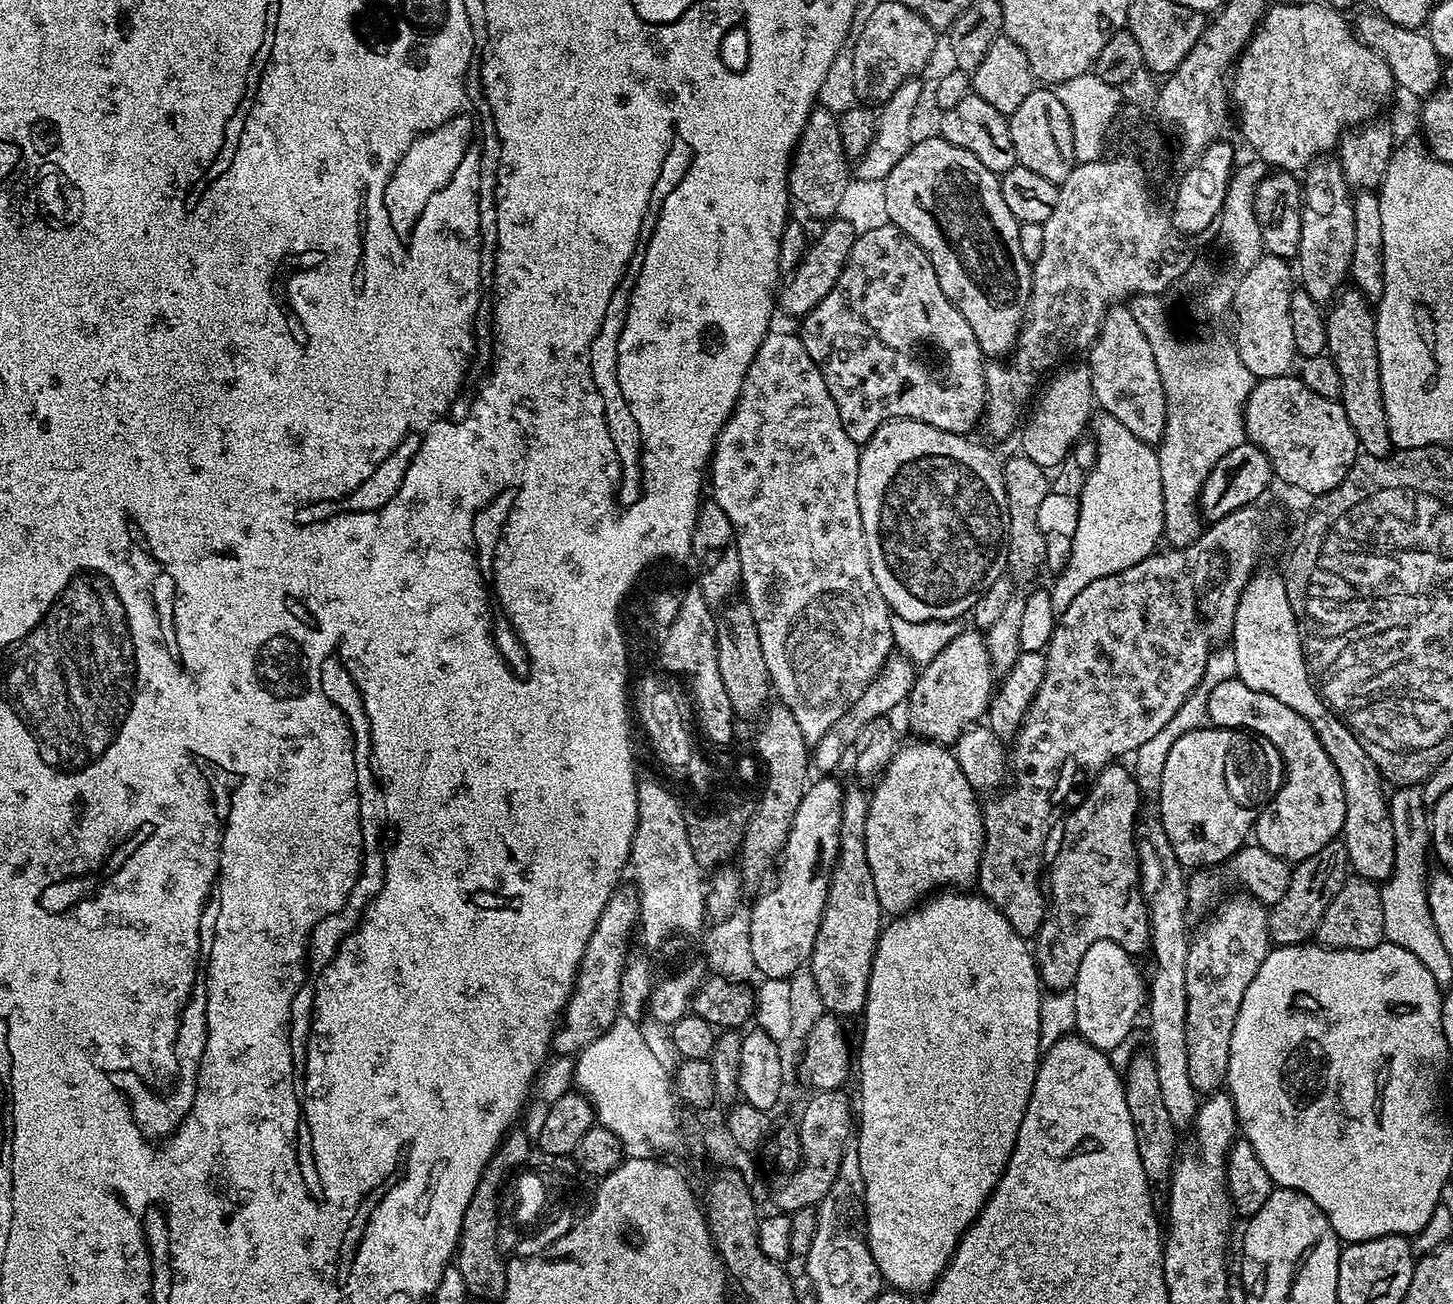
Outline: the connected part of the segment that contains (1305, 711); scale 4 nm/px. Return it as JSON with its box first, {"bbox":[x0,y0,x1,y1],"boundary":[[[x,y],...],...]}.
{"bbox":[1230,575,1396,882],"boundary":[[[1257,575],[1244,589],[1234,618],[1230,649],[1237,663],[1236,675],[1250,690],[1278,698],[1290,710],[1302,714],[1318,734],[1318,740],[1330,754],[1330,760],[1342,778],[1346,798],[1346,818],[1342,839],[1348,851],[1351,871],[1364,880],[1383,882],[1394,870],[1396,839],[1392,817],[1388,814],[1389,797],[1384,796],[1386,781],[1381,776],[1374,758],[1362,750],[1362,742],[1348,725],[1324,703],[1304,660],[1304,643],[1300,640],[1299,625],[1286,598],[1283,575]]]}

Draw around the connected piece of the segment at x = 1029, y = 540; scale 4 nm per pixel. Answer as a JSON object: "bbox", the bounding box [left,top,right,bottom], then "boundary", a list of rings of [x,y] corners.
{"bbox":[1003,454,1050,585],"boundary":[[[1016,454],[1003,461],[1004,485],[1006,486],[1006,510],[1008,511],[1008,566],[1007,575],[1017,585],[1024,584],[1036,576],[1039,568],[1045,567],[1046,542],[1042,530],[1038,530],[1038,509],[1042,498],[1050,490],[1049,473],[1023,454]]]}

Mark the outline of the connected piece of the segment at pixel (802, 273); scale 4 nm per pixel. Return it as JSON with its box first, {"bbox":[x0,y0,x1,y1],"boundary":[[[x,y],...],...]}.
{"bbox":[778,218,857,318],"boundary":[[[839,218],[827,221],[822,230],[822,238],[809,243],[802,262],[798,262],[795,270],[783,281],[778,292],[779,311],[781,308],[788,316],[803,318],[810,310],[814,310],[814,306],[818,306],[818,302],[822,302],[822,298],[826,298],[826,294],[834,290],[834,282],[838,282],[850,258],[850,250],[854,246],[856,237],[857,233],[854,227],[850,226],[850,222]]]}

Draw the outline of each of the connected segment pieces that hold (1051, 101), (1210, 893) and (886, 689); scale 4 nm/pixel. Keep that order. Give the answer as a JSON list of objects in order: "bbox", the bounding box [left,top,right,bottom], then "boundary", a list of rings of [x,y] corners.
[{"bbox":[1008,87,1077,186],"boundary":[[[1033,87],[1032,93],[1019,104],[1018,110],[1014,110],[1014,114],[1008,117],[1008,125],[1010,126],[1010,142],[1014,142],[1016,163],[1026,166],[1026,170],[1034,170],[1034,174],[1039,174],[1041,178],[1050,178],[1050,182],[1059,186],[1070,174],[1070,170],[1076,167],[1077,160],[1074,156],[1074,136],[1071,134],[1070,117],[1051,87]]]},{"bbox":[1187,842,1292,914],"boundary":[[[1252,842],[1236,851],[1223,864],[1193,871],[1187,877],[1188,911],[1192,914],[1204,911],[1204,913],[1207,913],[1217,903],[1218,897],[1232,890],[1227,890],[1227,888],[1232,888],[1235,884],[1240,887],[1237,889],[1250,894],[1255,900],[1260,901],[1261,904],[1271,906],[1278,902],[1278,898],[1282,898],[1282,894],[1286,894],[1286,890],[1290,886],[1291,877],[1292,868],[1290,867],[1289,861],[1270,854],[1267,850],[1260,847],[1259,844]]]},{"bbox":[810,652,916,774],"boundary":[[[894,652],[888,656],[883,664],[882,670],[872,680],[871,686],[862,693],[857,702],[850,710],[846,710],[841,718],[838,718],[834,725],[830,726],[826,734],[822,736],[812,748],[810,760],[813,769],[820,774],[833,773],[834,769],[842,760],[843,756],[851,749],[853,742],[858,738],[859,731],[863,729],[868,722],[872,722],[874,718],[882,715],[889,715],[891,711],[900,703],[907,701],[907,696],[912,690],[913,682],[915,680],[916,668],[912,661],[898,652]]]}]

